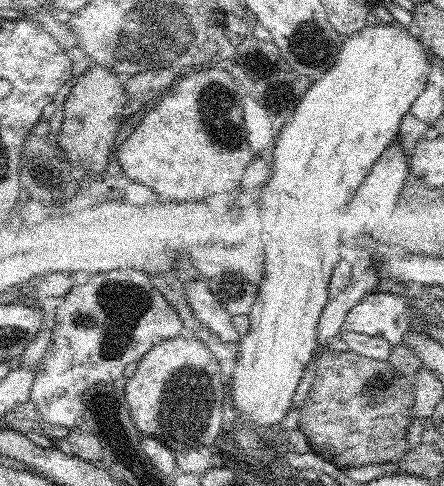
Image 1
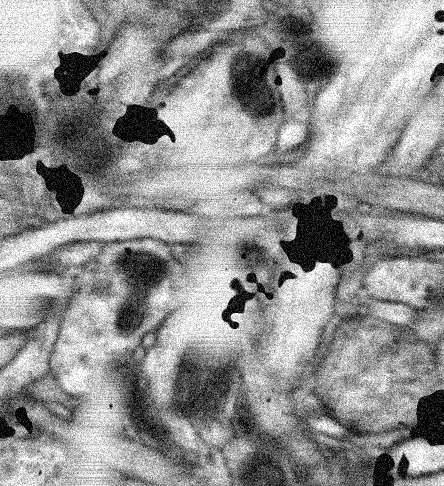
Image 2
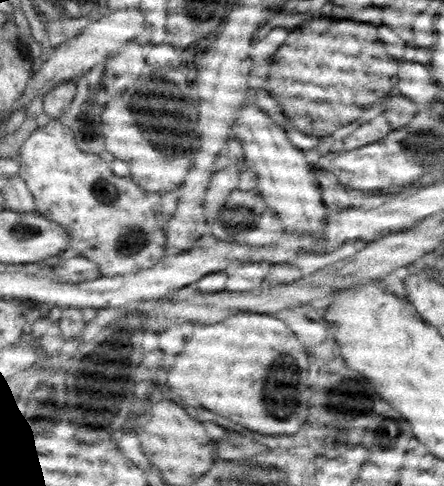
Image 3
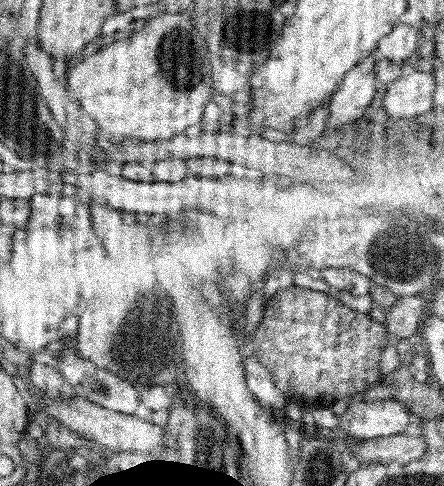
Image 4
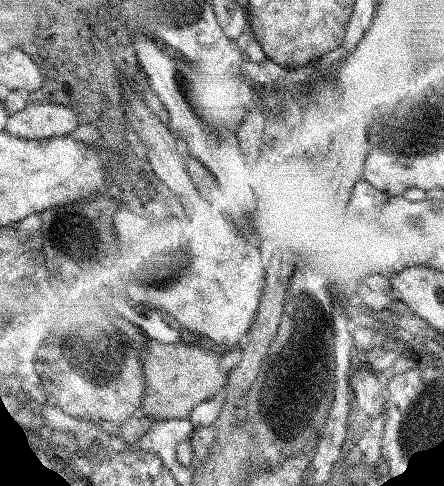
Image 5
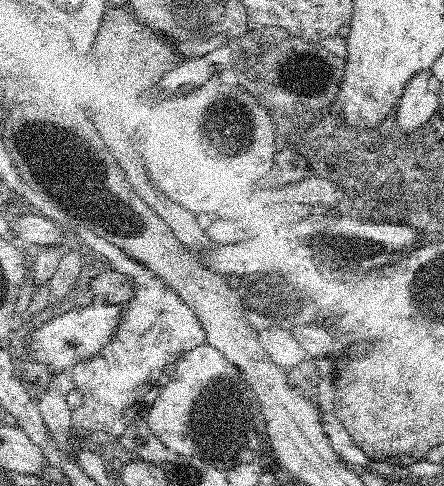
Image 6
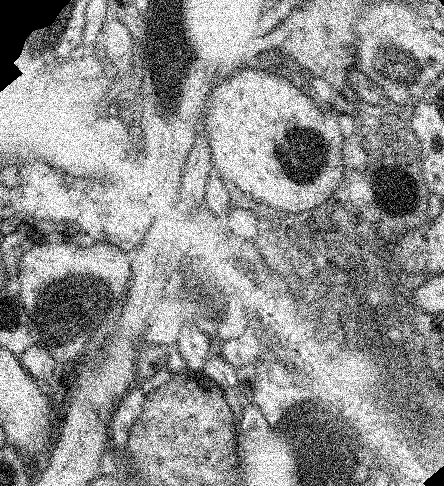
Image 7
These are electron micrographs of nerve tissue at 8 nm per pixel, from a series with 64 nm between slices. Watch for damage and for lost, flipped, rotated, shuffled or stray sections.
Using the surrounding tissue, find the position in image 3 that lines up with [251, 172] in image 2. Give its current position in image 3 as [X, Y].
[261, 307]

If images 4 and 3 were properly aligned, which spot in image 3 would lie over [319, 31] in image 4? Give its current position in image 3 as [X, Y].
[421, 383]

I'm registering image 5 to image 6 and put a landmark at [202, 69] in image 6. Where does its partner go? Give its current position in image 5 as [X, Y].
[139, 312]

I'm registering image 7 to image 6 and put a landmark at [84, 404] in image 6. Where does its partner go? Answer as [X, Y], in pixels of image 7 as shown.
[10, 186]

